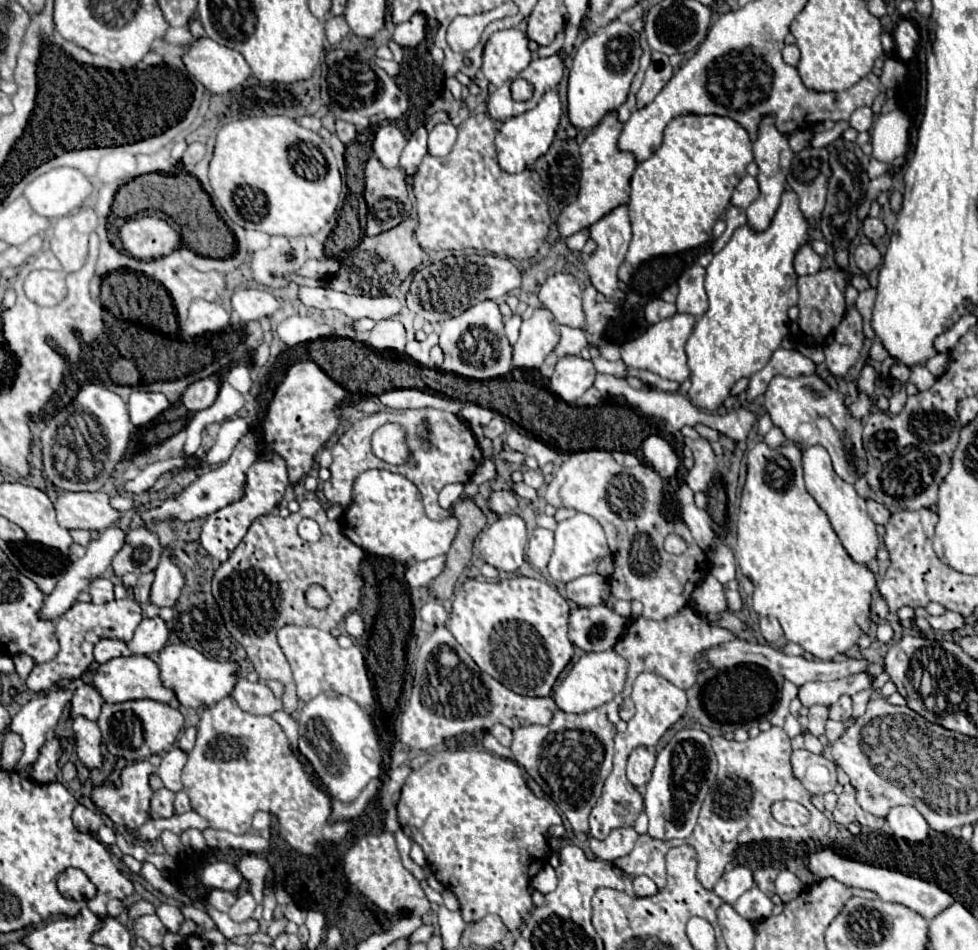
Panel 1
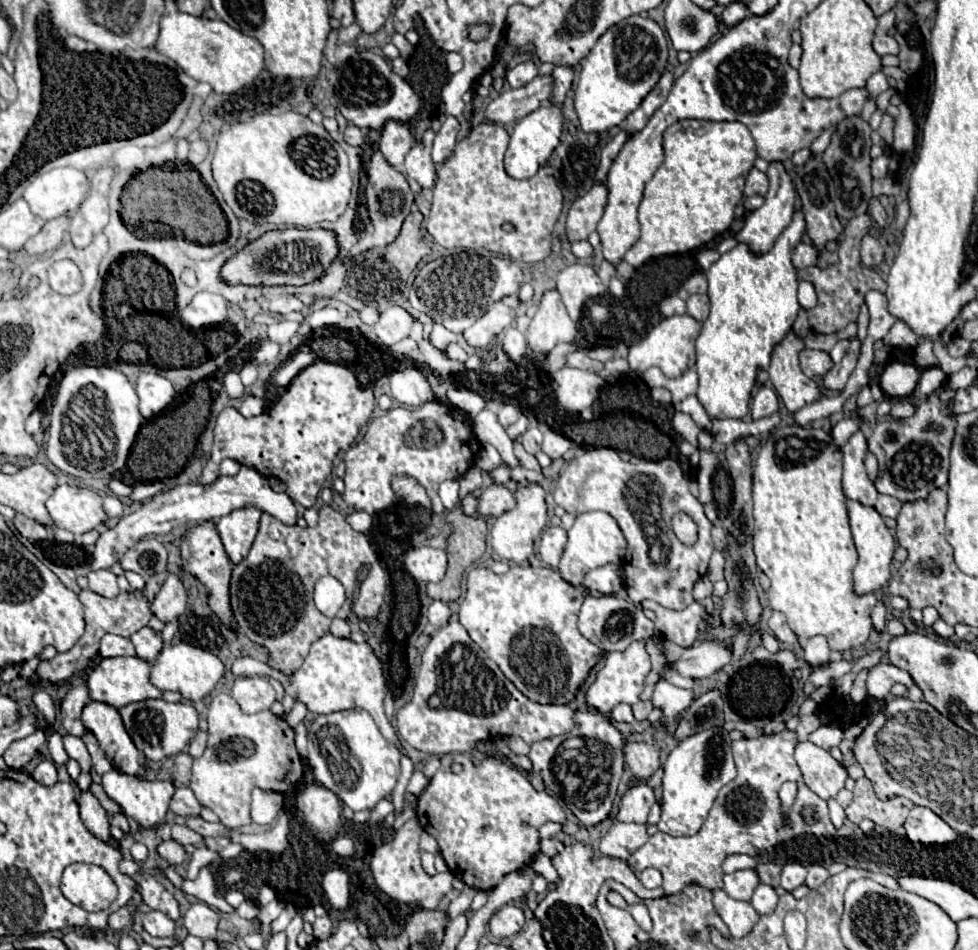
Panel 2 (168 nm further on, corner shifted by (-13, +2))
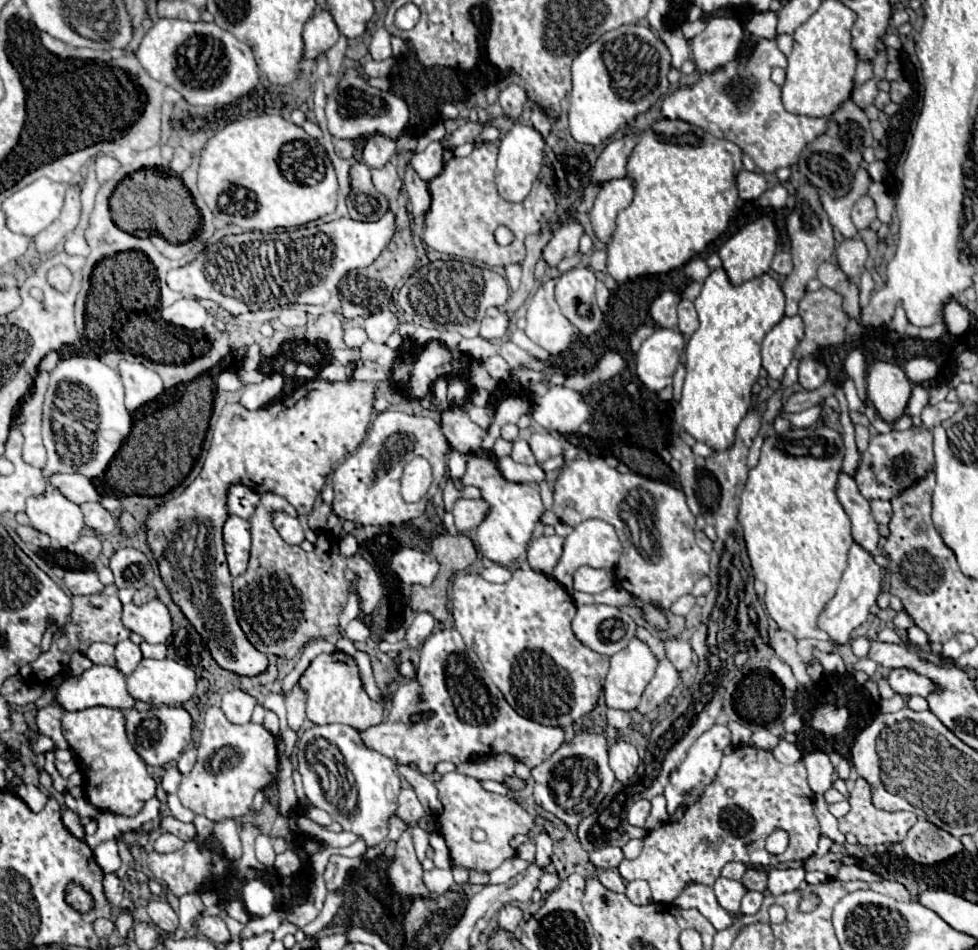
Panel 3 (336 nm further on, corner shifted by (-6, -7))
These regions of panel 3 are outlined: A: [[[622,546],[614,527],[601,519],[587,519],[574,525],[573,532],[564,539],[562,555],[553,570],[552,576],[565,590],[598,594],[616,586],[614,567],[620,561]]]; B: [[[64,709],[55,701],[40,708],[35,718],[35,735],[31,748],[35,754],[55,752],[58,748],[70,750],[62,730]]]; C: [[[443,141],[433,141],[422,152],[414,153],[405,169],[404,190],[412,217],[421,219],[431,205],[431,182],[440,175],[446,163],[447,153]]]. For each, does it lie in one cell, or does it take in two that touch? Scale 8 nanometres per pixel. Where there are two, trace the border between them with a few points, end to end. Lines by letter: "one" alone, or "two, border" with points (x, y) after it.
A: two, border (610, 569), (595, 568), (587, 565), (582, 566), (573, 575), (572, 587), (574, 589)
B: two, border (37, 734), (46, 734), (56, 744), (57, 748)
C: two, border (411, 162), (412, 168), (424, 180), (430, 183)

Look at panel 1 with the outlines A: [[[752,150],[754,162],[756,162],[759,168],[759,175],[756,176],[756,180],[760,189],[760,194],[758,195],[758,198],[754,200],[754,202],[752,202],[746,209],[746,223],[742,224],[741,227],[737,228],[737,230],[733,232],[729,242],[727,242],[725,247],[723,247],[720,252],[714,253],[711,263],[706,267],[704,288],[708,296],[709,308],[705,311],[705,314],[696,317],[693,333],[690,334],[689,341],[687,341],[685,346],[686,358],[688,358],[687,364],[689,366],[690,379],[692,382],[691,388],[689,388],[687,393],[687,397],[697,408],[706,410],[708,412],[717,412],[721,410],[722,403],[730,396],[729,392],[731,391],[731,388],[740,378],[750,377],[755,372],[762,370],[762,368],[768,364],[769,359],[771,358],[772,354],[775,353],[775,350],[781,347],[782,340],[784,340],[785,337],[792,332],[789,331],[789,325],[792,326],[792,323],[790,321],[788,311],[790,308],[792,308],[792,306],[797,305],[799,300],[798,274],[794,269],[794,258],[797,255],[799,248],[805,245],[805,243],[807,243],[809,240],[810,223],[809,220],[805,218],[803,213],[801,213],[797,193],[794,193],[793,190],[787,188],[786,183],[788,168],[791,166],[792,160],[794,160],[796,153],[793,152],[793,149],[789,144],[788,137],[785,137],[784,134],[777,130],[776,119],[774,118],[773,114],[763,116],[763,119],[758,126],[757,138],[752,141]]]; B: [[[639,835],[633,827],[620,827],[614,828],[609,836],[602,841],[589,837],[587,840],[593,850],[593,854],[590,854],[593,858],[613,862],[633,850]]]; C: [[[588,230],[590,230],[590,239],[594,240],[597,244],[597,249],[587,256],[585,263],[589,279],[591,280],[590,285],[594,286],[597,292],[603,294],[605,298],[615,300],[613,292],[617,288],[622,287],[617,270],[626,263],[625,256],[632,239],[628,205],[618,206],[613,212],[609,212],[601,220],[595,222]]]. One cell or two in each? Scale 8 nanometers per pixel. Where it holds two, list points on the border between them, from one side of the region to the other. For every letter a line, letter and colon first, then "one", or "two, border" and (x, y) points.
A: two, border (787, 188), (782, 193), (780, 202), (765, 229), (758, 230), (745, 223)
B: one
C: one

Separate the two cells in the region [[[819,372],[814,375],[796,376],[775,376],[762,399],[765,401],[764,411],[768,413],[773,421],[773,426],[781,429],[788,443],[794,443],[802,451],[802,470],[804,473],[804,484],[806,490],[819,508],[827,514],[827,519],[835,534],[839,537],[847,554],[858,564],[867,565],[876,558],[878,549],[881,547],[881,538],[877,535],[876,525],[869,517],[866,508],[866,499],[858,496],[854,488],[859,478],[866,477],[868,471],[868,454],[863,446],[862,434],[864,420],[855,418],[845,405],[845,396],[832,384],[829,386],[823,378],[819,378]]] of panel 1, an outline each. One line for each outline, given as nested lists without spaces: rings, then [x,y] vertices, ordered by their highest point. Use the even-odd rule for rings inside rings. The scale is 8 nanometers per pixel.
[[[819,372],[814,375],[775,376],[762,399],[764,411],[773,421],[773,426],[781,429],[788,443],[800,448],[823,446],[831,458],[833,469],[848,484],[854,485],[859,478],[866,477],[868,454],[863,446],[864,420],[855,418],[845,405],[845,396],[832,384],[829,386]]]
[[[815,445],[801,448],[802,470],[806,490],[819,508],[827,514],[827,519],[835,534],[839,537],[847,554],[858,564],[867,565],[876,558],[878,549],[881,547],[881,538],[877,535],[876,525],[869,517],[866,508],[866,499],[858,496],[854,485],[848,484],[833,469],[829,452],[823,446]]]

